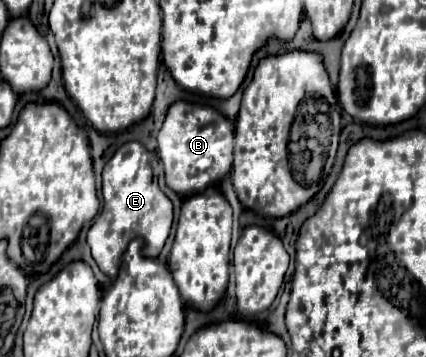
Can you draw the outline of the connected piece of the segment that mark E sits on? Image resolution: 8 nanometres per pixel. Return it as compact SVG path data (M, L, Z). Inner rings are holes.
M127 142L103 168L103 210L99 218L93 220L87 234L87 242L91 246L91 254L99 270L109 278L115 278L115 272L119 272L121 256L131 240L145 240L143 256L157 258L171 232L173 204L161 192L157 176L153 174L159 168L157 164L159 158L155 152L149 152L139 142Z

